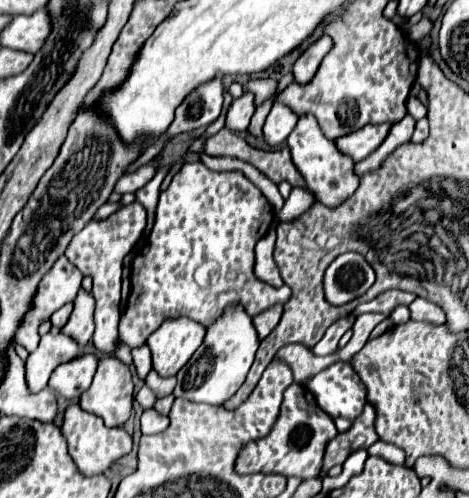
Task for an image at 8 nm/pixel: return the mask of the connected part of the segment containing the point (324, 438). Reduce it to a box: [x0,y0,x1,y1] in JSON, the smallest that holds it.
[236,384,338,480]

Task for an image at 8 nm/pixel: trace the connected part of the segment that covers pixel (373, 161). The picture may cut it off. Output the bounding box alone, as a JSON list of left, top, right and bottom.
[366,114,416,172]

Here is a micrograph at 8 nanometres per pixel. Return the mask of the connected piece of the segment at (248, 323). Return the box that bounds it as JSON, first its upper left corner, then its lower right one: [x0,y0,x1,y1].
[172,304,260,406]

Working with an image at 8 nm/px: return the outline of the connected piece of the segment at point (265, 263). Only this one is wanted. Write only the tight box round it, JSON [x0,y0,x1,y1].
[254,230,284,288]

